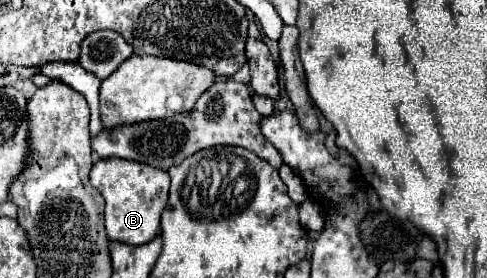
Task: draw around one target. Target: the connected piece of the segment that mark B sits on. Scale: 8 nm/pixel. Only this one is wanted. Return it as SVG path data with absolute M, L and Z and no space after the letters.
M99 159L91 169L91 185L105 199L105 229L111 241L127 245L143 245L159 233L161 213L167 207L169 173L151 169L151 165L139 165L139 161Z

